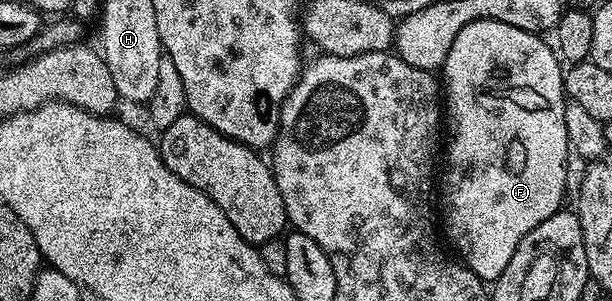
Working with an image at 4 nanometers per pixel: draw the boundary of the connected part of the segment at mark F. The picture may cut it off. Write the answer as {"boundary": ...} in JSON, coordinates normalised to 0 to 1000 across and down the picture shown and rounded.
{"boundary":[[[799,66],[768,73],[748,103],[721,226],[729,309],[727,375],[729,385],[730,375],[737,385],[737,472],[730,482],[730,698],[721,708],[721,721],[722,731],[724,721],[730,731],[730,787],[743,811],[742,837],[748,864],[791,940],[807,940],[819,914],[819,900],[832,887],[832,860],[838,860],[838,834],[845,807],[851,807],[851,794],[858,794],[858,781],[864,781],[864,767],[871,767],[877,741],[897,728],[897,714],[912,708],[922,678],[920,638],[926,628],[926,522],[930,525],[923,422],[923,369],[930,346],[923,319],[923,229],[908,166],[895,140],[894,153],[886,130],[889,126],[879,106],[866,110],[850,90],[832,86],[828,76]]]}

